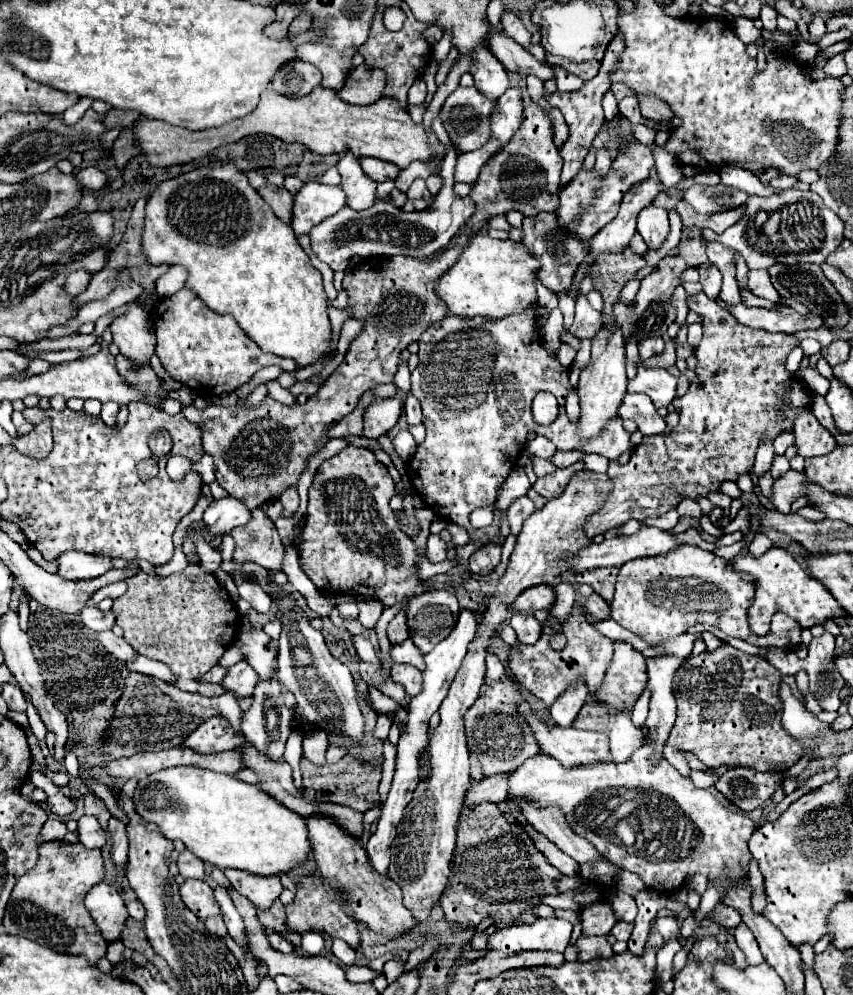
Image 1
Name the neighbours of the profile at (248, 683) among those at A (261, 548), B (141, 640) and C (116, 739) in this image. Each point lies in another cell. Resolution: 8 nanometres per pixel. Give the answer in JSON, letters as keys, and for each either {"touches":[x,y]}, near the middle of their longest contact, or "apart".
{"A":"apart","B":{"touches":[222,687]},"C":{"touches":[233,694]}}

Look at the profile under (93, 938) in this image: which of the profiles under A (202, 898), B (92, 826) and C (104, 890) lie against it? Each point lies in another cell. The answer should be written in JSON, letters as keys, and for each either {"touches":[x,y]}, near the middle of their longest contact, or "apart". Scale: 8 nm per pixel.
{"A":"apart","B":{"touches":[90,848]},"C":{"touches":[91,915]}}

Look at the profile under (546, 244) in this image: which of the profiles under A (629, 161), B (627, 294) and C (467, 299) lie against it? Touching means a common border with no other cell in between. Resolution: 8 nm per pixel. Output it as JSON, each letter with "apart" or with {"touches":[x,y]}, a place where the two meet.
{"A":{"touches":[569,229]},"B":"apart","C":{"touches":[533,256]}}

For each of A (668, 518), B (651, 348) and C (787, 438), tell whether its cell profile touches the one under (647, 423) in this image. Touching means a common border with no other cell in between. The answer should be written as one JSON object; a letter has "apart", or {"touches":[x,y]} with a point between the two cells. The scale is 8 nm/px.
{"A":"apart","B":"apart","C":"apart"}

